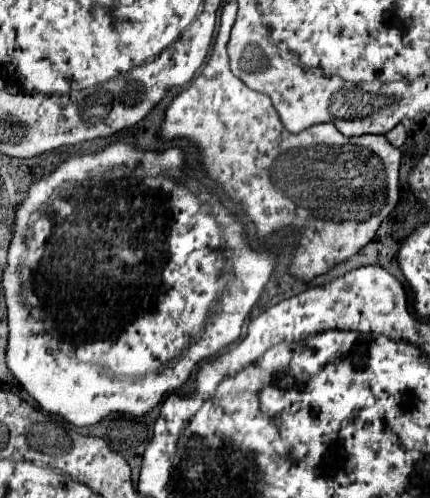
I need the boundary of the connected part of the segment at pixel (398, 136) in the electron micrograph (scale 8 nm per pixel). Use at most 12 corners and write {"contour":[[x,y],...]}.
{"contour":[[399,123],[387,137],[395,147],[407,139],[407,129]]}

